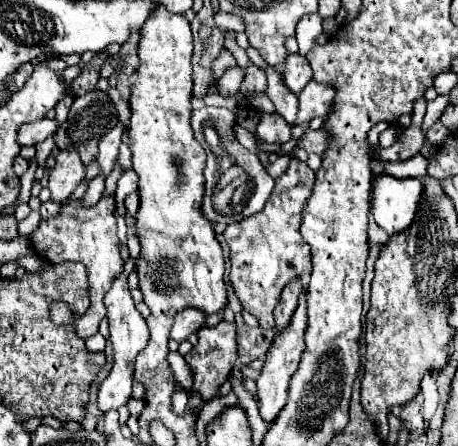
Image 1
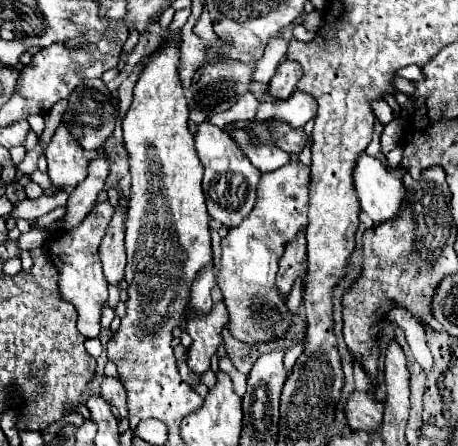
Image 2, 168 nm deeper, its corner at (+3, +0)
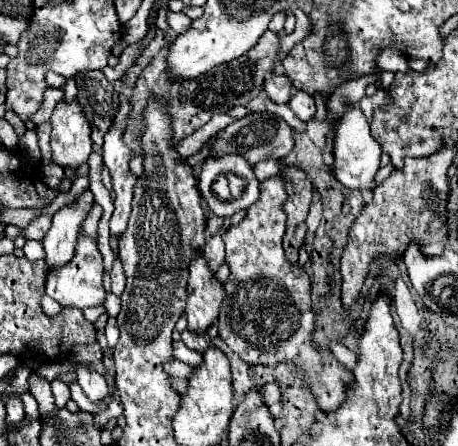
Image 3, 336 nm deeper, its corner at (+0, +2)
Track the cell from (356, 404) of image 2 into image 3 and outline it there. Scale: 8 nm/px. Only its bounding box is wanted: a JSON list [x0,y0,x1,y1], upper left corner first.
[219,175,353,411]

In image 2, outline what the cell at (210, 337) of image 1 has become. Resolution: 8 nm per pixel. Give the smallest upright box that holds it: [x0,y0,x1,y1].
[186,303,228,375]

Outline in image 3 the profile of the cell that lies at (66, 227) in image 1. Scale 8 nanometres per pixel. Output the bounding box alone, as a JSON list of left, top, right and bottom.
[47,235,105,307]

